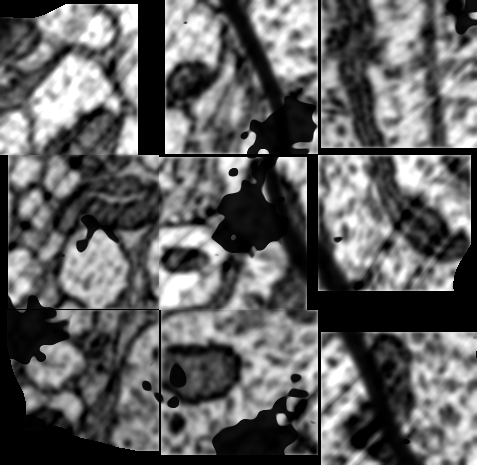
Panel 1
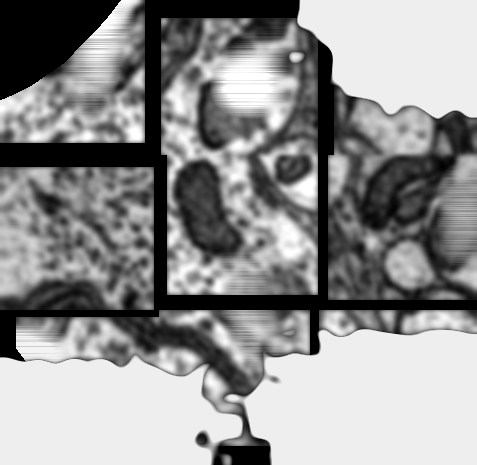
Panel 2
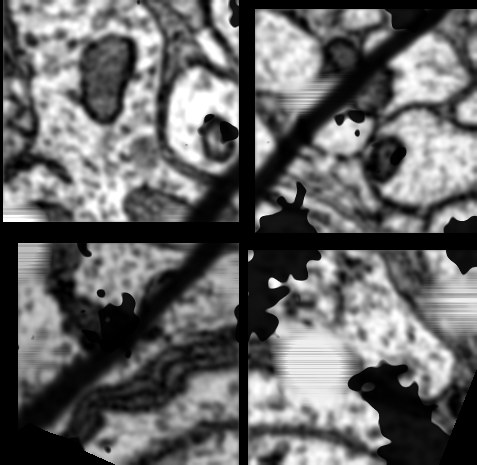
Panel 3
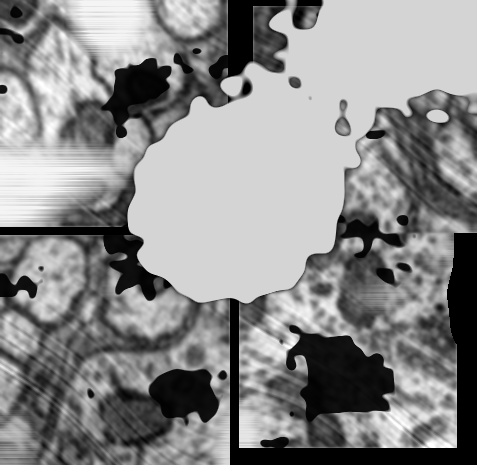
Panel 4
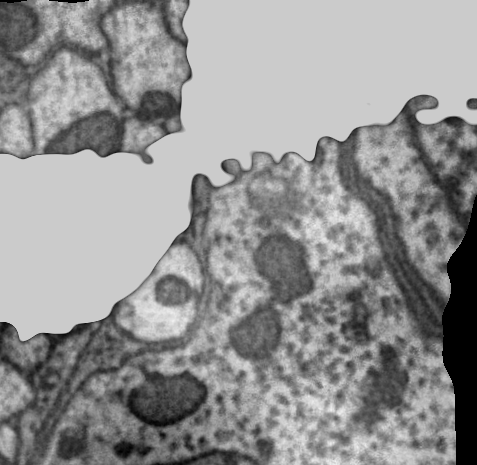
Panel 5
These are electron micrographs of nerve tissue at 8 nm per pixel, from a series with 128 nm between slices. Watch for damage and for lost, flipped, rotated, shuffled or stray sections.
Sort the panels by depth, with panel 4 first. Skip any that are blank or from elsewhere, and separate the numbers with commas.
4, 3, 1, 5, 2

